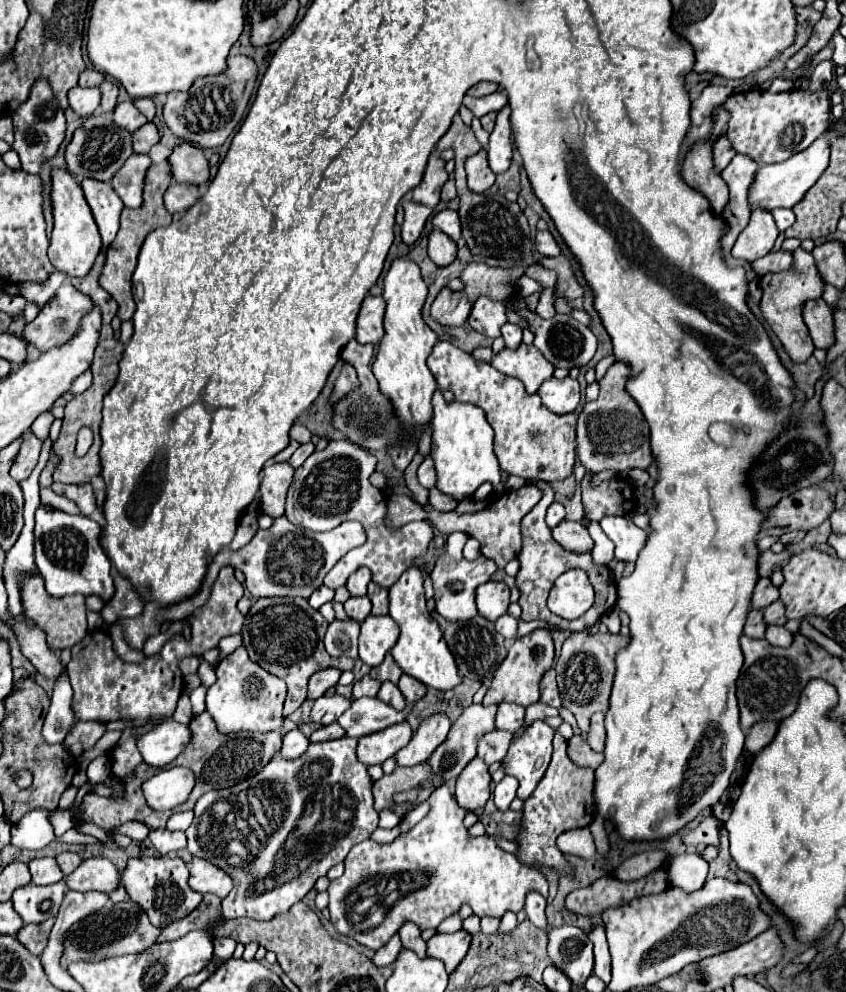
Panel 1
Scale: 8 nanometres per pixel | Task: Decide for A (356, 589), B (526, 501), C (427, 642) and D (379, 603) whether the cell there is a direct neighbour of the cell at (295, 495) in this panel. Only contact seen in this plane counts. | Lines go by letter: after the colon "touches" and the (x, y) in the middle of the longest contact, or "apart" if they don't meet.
A: touches (357, 570)
B: touches (432, 525)
C: touches (399, 576)
D: touches (379, 584)

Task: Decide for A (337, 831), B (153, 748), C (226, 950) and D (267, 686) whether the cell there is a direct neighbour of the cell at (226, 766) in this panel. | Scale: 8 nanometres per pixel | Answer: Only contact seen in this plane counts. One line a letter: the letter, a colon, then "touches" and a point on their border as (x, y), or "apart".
A: touches (240, 781)
B: touches (186, 745)
C: apart
D: touches (235, 732)

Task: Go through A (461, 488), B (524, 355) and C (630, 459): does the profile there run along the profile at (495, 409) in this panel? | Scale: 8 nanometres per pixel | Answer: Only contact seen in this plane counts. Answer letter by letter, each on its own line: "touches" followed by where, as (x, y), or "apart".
A: touches (489, 425)
B: touches (514, 378)
C: touches (575, 437)

